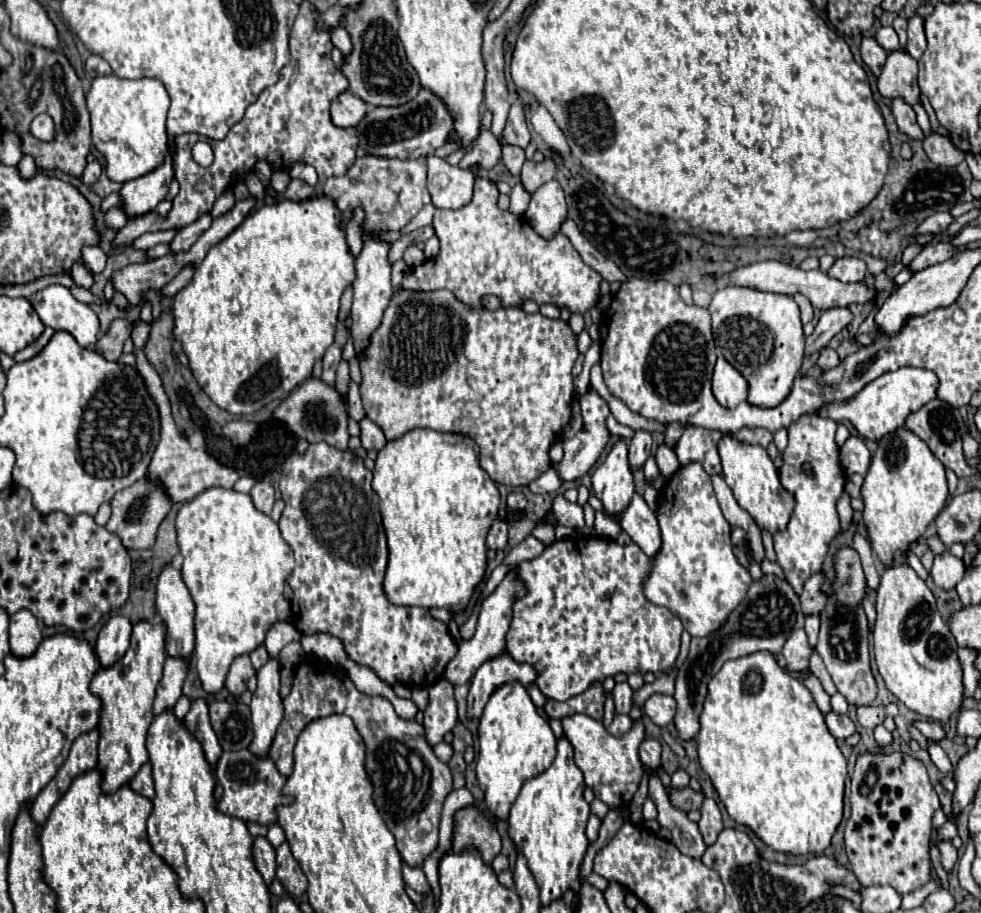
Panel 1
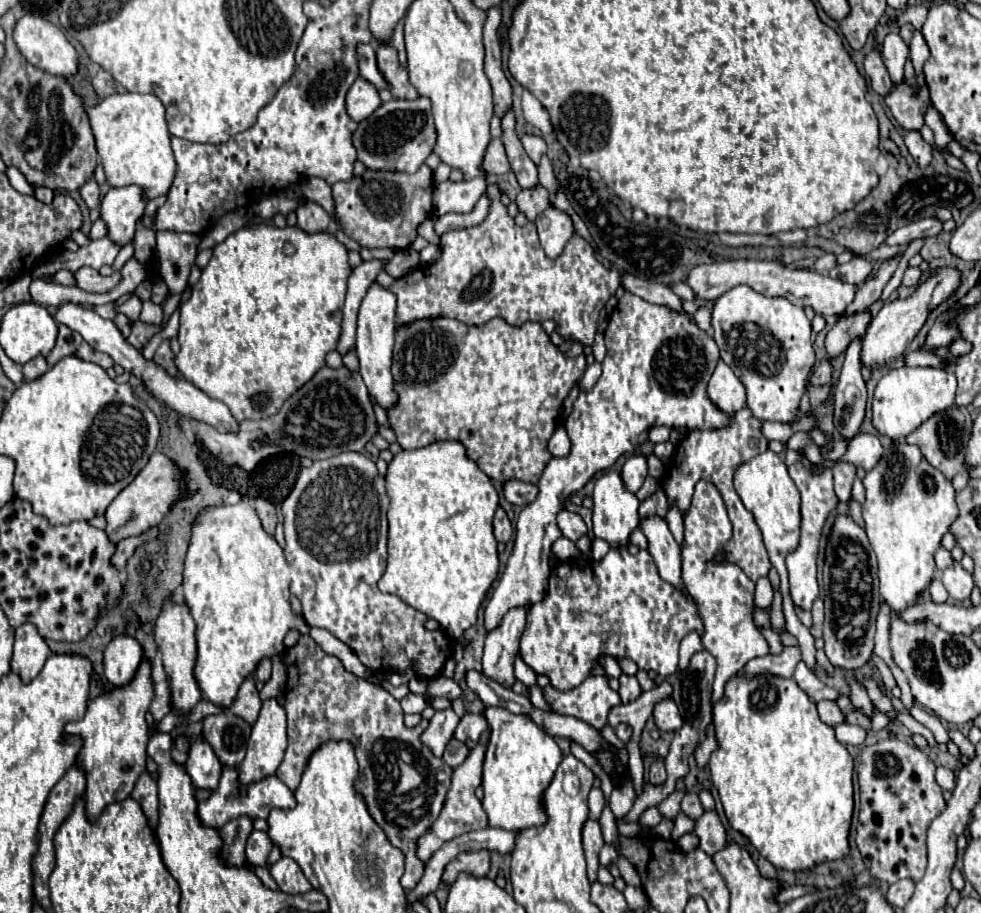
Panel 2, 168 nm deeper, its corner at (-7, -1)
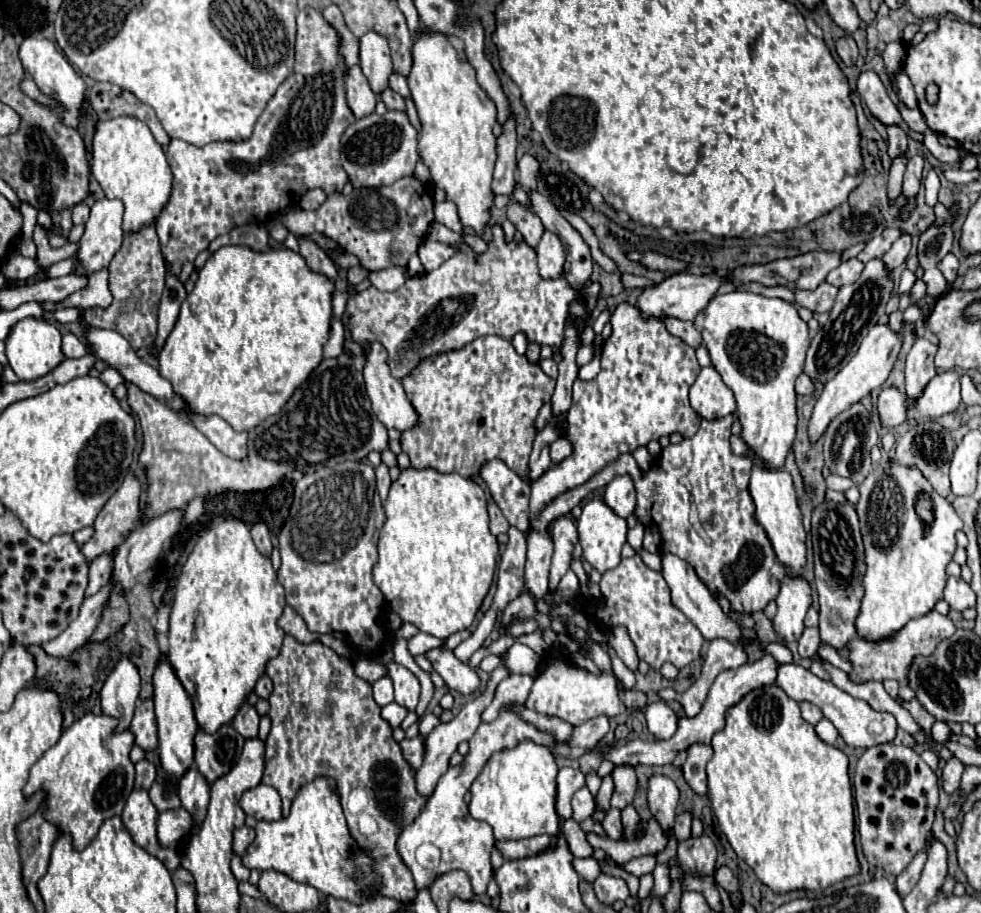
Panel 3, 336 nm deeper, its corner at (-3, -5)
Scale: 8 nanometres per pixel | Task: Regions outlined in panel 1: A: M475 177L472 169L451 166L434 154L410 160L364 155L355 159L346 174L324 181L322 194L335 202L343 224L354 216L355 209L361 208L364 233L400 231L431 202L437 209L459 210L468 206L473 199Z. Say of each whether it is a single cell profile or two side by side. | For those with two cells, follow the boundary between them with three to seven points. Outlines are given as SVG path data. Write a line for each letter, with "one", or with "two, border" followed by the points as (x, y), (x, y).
A: two, border (426, 157), (426, 188), (431, 201)

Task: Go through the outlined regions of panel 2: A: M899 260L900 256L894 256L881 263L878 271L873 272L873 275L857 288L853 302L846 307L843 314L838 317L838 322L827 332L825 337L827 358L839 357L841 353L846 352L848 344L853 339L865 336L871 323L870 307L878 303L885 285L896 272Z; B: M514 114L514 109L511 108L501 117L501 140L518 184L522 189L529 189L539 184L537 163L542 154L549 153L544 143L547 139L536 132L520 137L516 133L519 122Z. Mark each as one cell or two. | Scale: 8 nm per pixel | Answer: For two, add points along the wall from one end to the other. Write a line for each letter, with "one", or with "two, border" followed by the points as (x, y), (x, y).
A: two, border (869, 311), (863, 310), (851, 315), (842, 315)
B: two, border (521, 137), (520, 142), (523, 150), (536, 164)

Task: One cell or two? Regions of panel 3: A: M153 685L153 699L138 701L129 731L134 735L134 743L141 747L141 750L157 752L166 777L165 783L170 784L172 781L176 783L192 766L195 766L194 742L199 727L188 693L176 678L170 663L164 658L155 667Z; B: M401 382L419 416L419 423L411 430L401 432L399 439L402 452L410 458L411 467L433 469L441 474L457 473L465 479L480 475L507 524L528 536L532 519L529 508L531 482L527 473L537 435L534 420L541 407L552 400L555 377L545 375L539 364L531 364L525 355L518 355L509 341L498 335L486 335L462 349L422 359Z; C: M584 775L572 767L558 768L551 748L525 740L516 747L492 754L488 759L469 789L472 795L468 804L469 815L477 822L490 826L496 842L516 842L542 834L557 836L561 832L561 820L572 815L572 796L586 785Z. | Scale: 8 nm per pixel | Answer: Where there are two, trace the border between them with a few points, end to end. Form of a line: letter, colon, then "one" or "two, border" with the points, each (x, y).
A: two, border (153, 699), (158, 742), (156, 750)
B: two, border (477, 474), (477, 470), (486, 460), (496, 457), (500, 458), (528, 482)
C: two, border (559, 768), (556, 776), (555, 809), (561, 819)

